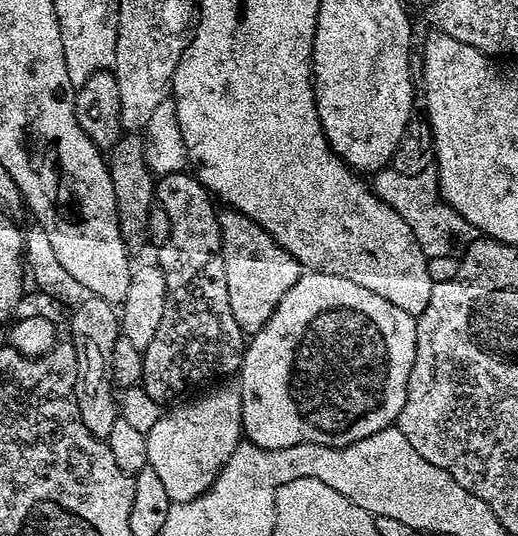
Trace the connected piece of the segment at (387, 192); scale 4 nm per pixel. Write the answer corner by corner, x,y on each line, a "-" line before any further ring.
435,164
417,176
403,176
397,170
387,167
375,172
372,179
373,194
394,208
406,221
419,247
428,258
455,256
463,252
476,238
476,228
469,225
456,210
440,198
440,179

